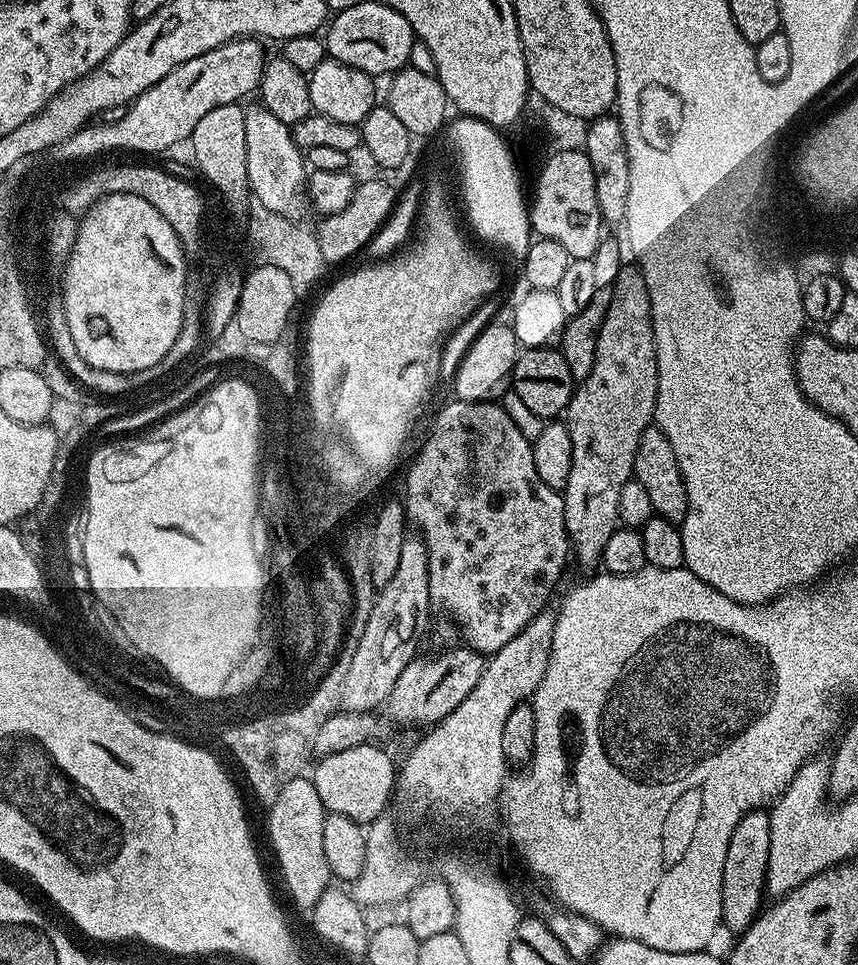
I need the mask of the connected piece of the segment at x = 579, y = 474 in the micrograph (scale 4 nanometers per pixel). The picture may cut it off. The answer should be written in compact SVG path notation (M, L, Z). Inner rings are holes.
M621 267L610 289L612 297L598 334L594 366L588 377L575 385L566 409L574 462L570 462L570 478L562 490L564 517L571 555L584 568L597 567L604 559L606 542L620 524L618 497L622 486L633 479L638 438L656 414L658 366L650 290L639 267L631 267Z

